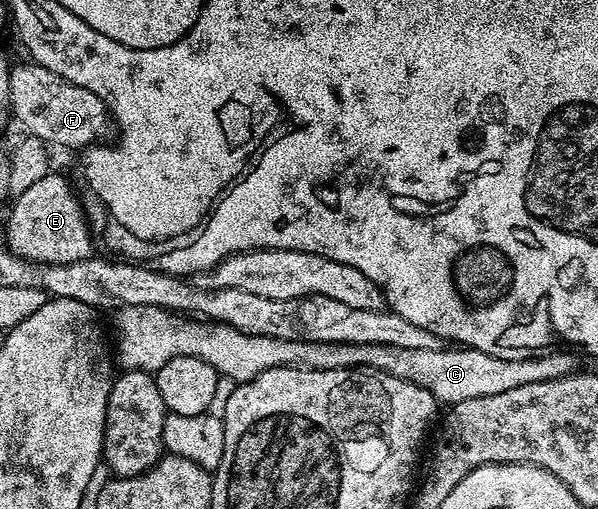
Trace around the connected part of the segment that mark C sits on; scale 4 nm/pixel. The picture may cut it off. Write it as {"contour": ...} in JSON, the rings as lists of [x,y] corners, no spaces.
{"contour":[[[120,305],[114,310],[116,342],[131,337],[131,370],[142,369],[144,373],[156,374],[169,359],[178,357],[196,357],[209,363],[220,375],[228,377],[230,381],[242,383],[252,381],[266,369],[279,369],[282,365],[294,365],[300,369],[354,369],[356,367],[370,367],[372,370],[388,373],[406,381],[417,383],[425,387],[435,397],[436,402],[450,407],[465,399],[477,399],[481,395],[495,395],[500,391],[509,391],[509,387],[521,387],[525,383],[537,383],[545,379],[557,379],[566,373],[576,372],[577,365],[567,353],[548,352],[541,357],[529,359],[497,359],[493,355],[485,355],[485,351],[468,349],[466,347],[440,347],[437,349],[402,349],[393,345],[326,345],[316,341],[286,341],[273,337],[252,337],[243,333],[232,325],[222,323],[208,323],[206,320],[188,319],[178,312],[163,309],[160,305]]]}

